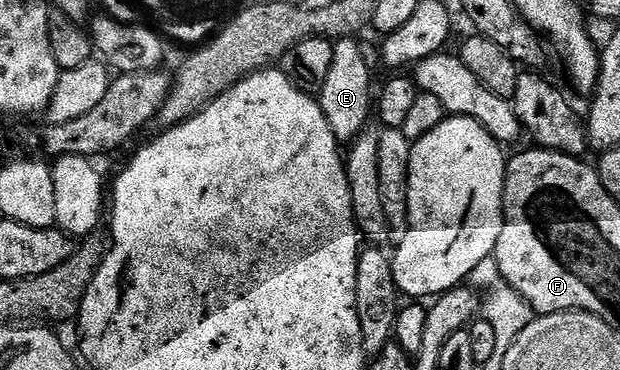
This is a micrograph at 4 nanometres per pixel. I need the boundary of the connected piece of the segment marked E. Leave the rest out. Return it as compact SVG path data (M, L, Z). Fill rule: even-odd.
M359 38L338 39L334 42L334 62L330 65L330 73L326 77L326 85L322 85L318 102L330 129L334 133L336 142L341 145L351 144L352 140L360 136L360 132L369 126L374 115L374 87L372 91L372 71L368 68L368 59L360 48Z

